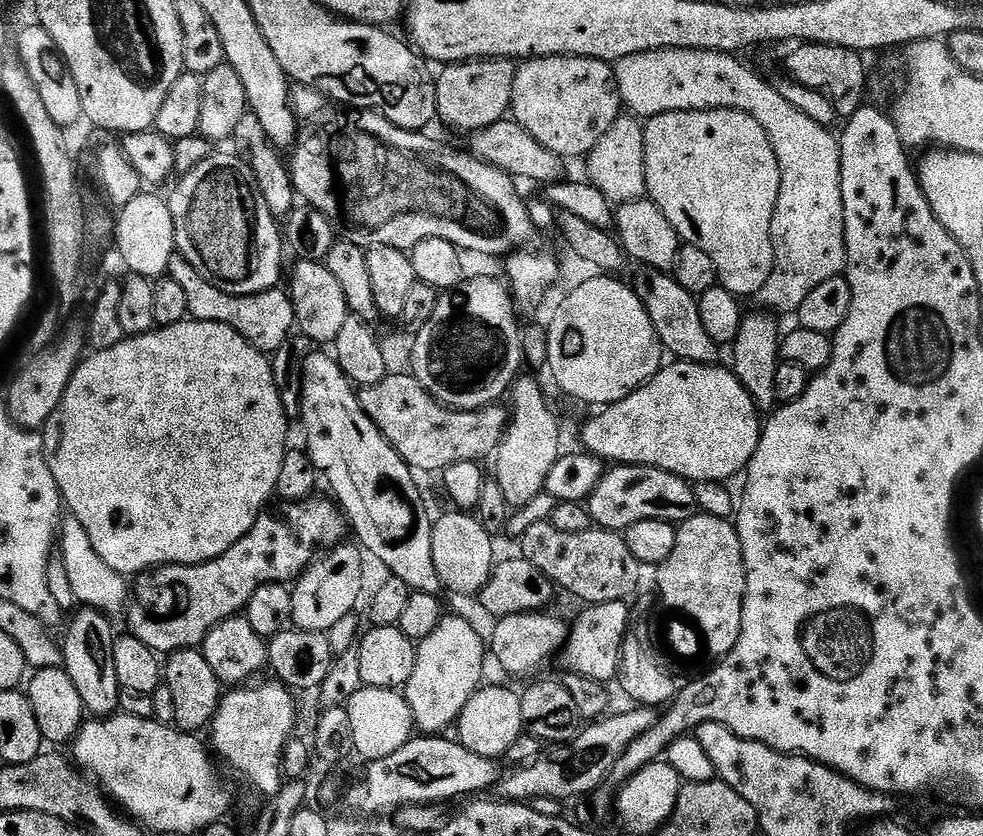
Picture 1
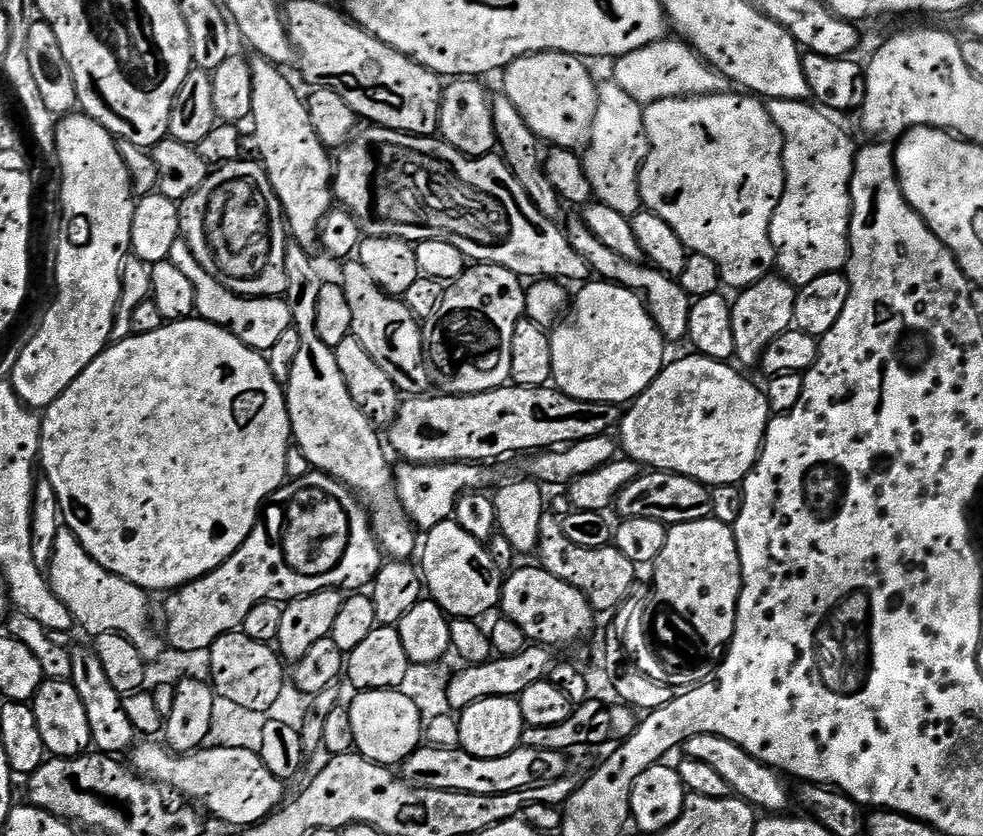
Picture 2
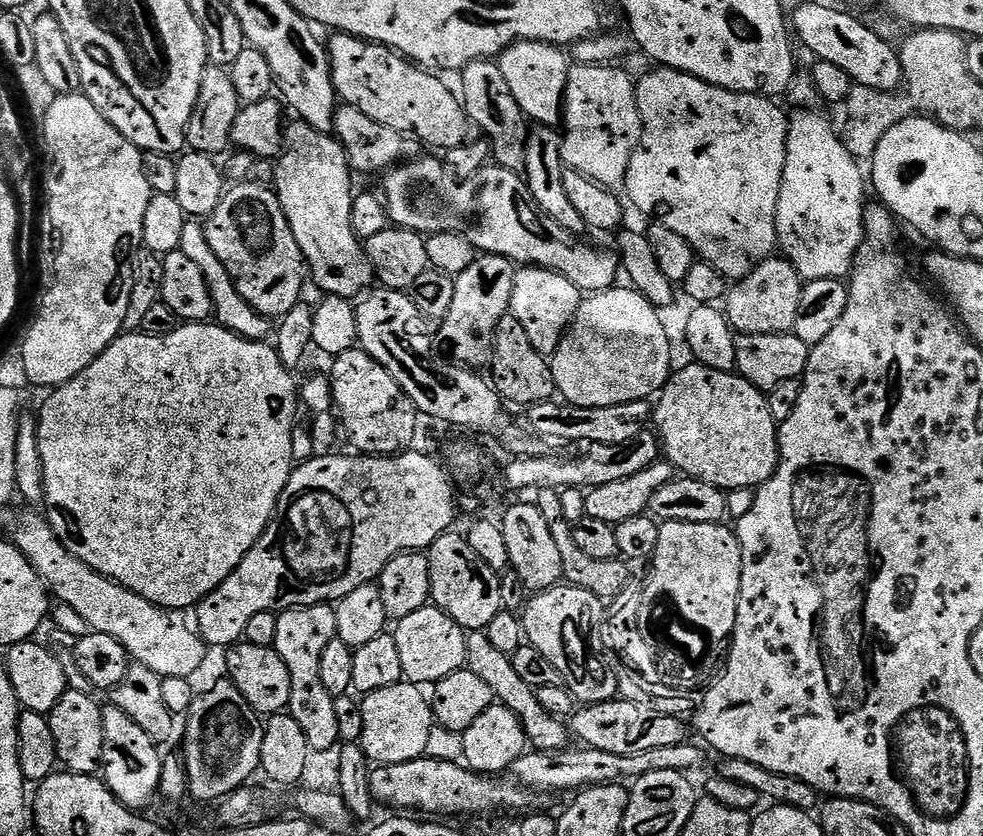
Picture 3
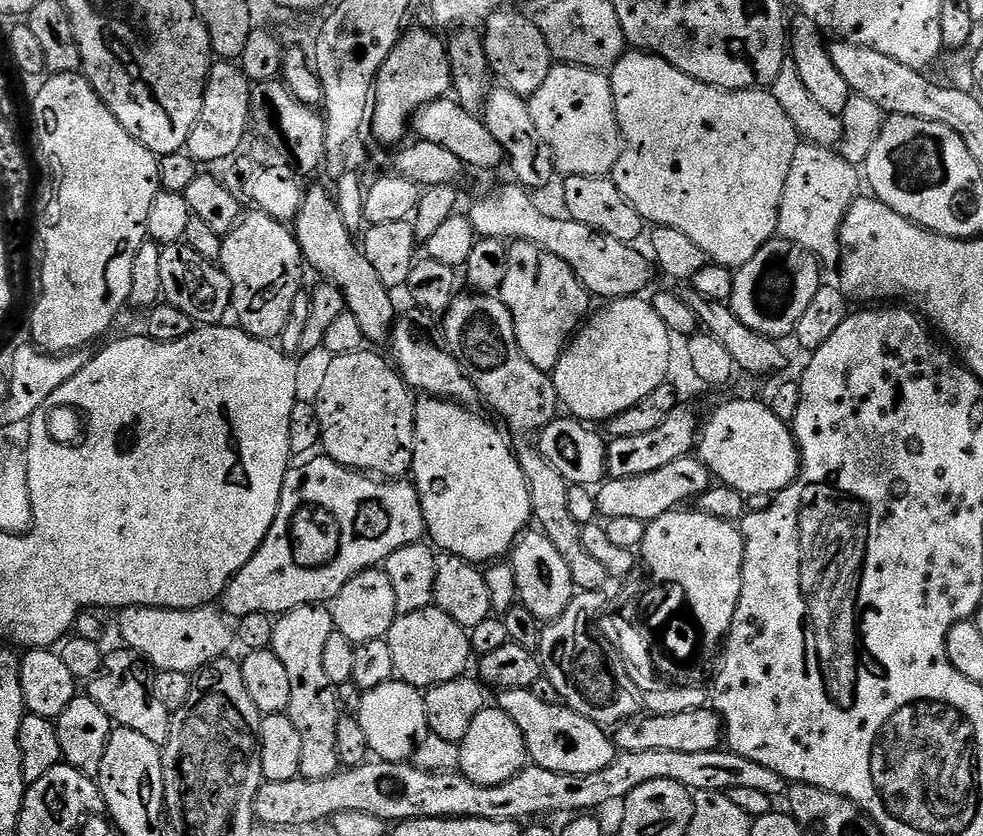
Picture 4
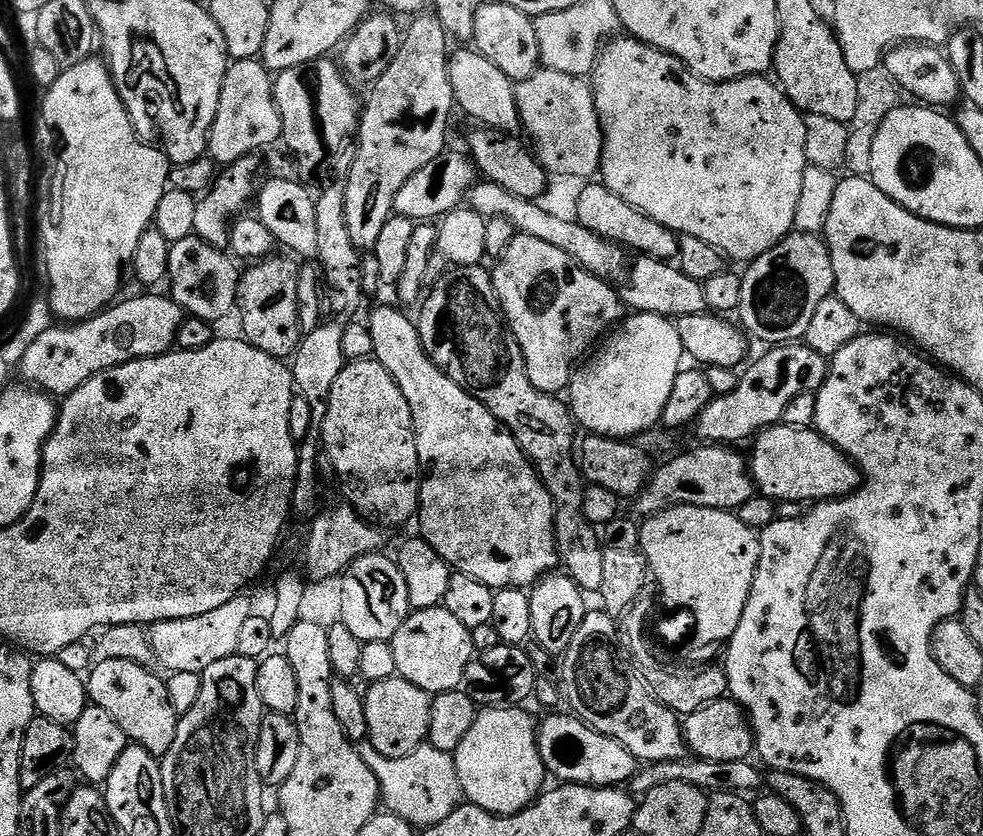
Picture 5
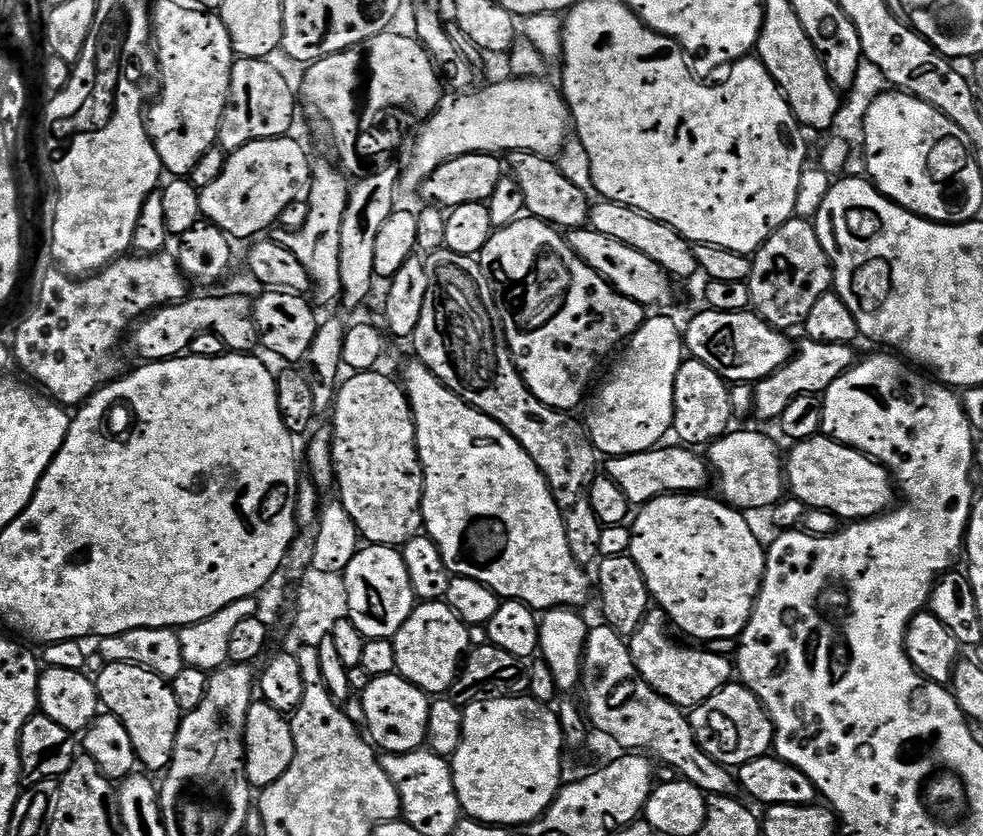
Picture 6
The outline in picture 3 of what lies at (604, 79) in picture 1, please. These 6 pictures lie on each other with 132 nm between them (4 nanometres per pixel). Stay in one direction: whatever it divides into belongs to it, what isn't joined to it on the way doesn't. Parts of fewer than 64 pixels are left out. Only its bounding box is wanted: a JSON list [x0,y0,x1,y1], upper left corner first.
[498,40,570,126]

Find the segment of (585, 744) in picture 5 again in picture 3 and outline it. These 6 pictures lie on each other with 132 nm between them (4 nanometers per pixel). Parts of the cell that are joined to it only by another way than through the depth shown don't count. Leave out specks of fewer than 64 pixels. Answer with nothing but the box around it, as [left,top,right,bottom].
[465,631,570,751]

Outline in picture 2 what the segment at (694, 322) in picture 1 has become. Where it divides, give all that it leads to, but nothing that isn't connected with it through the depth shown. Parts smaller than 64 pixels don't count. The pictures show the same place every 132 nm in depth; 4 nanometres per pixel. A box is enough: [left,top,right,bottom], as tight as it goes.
[566,218,693,345]

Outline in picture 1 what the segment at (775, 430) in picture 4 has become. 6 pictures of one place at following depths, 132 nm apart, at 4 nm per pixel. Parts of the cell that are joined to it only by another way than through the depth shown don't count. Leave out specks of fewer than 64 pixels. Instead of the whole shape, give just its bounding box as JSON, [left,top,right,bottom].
[583,363,762,482]

